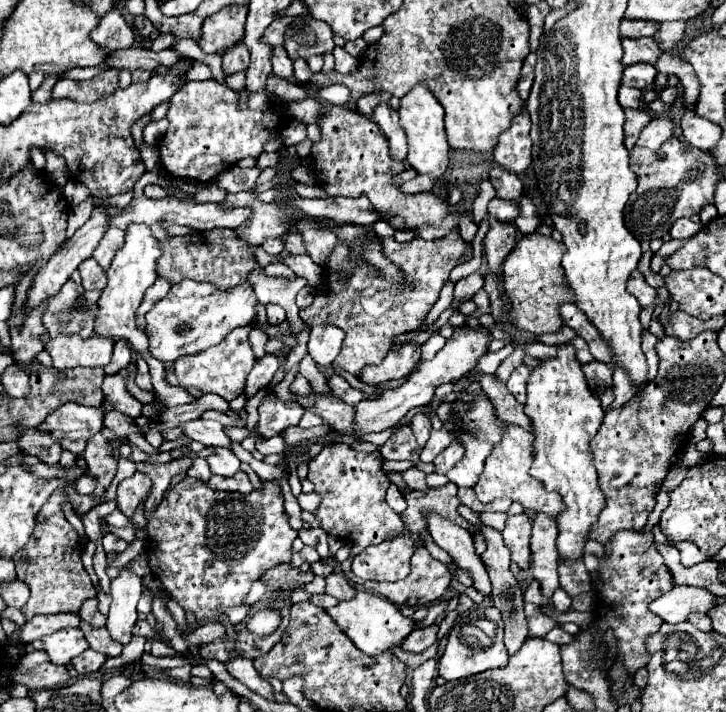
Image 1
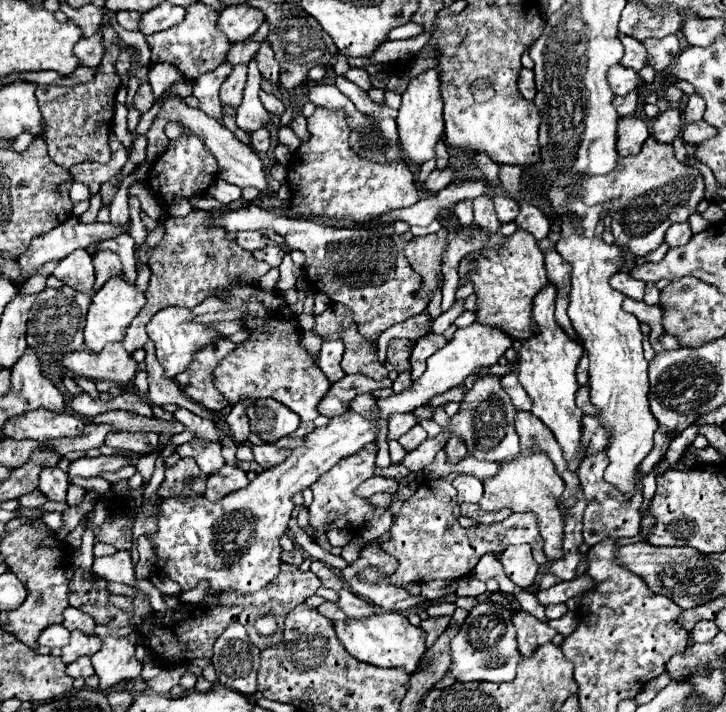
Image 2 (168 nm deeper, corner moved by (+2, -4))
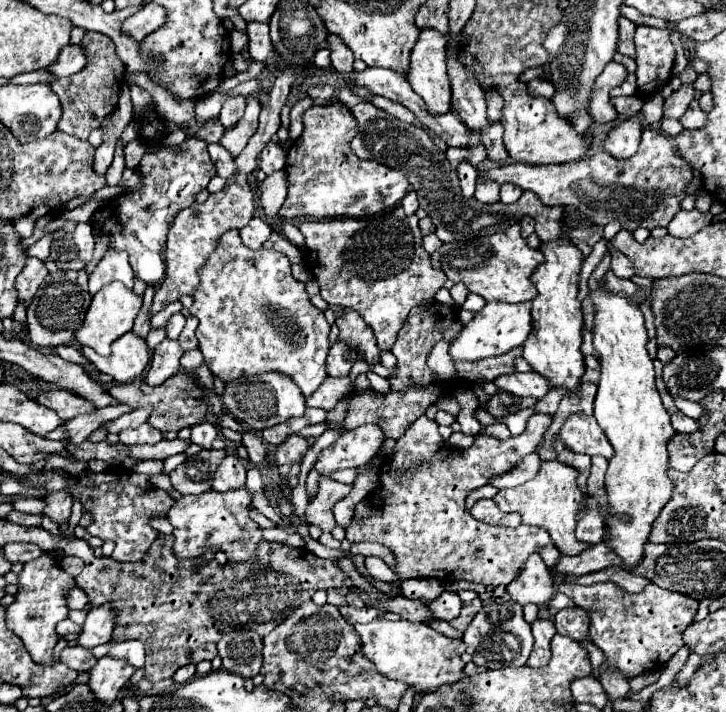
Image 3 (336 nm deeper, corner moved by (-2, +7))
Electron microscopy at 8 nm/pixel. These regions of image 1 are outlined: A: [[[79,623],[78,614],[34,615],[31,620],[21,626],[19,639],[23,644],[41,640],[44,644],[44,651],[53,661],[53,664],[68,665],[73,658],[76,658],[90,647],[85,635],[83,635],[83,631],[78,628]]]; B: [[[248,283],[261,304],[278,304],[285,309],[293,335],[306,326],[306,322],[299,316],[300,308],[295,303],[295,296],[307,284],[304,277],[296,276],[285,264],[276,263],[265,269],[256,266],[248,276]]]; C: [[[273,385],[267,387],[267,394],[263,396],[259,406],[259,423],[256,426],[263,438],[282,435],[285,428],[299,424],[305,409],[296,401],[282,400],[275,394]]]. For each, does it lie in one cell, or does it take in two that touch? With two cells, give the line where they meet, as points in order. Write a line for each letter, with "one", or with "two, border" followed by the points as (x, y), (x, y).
A: two, border (77, 627), (64, 627), (39, 639)
B: two, border (264, 269), (266, 275), (273, 277), (280, 277), (282, 279), (296, 277)
C: one

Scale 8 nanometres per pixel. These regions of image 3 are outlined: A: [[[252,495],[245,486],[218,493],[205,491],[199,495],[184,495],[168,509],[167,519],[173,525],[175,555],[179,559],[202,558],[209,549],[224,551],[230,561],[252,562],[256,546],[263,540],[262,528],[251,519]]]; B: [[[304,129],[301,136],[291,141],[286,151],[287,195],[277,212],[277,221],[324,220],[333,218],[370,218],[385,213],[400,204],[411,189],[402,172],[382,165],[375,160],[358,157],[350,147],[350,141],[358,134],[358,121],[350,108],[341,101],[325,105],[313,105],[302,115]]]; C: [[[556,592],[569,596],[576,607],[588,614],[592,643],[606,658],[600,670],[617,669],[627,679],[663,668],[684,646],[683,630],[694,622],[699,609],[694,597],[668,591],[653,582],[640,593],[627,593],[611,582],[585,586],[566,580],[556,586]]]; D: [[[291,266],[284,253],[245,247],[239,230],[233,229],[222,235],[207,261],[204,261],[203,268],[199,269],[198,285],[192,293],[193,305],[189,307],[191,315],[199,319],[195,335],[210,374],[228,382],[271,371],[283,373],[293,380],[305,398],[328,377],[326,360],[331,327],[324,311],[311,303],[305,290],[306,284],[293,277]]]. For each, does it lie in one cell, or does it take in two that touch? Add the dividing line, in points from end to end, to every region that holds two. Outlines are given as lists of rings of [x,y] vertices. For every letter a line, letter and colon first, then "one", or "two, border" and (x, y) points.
A: one
B: one
C: one
D: one

